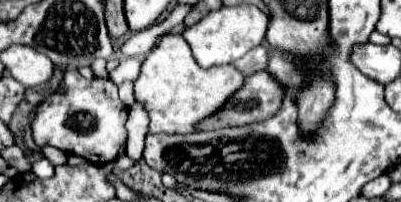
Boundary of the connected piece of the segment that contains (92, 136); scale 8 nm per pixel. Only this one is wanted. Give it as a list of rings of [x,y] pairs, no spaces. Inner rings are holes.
[[[65,71],[65,95],[49,95],[31,125],[35,143],[57,147],[65,153],[79,155],[95,165],[111,163],[117,157],[119,147],[127,139],[127,107],[117,97],[117,87],[109,79],[93,79],[87,81],[79,71]]]

